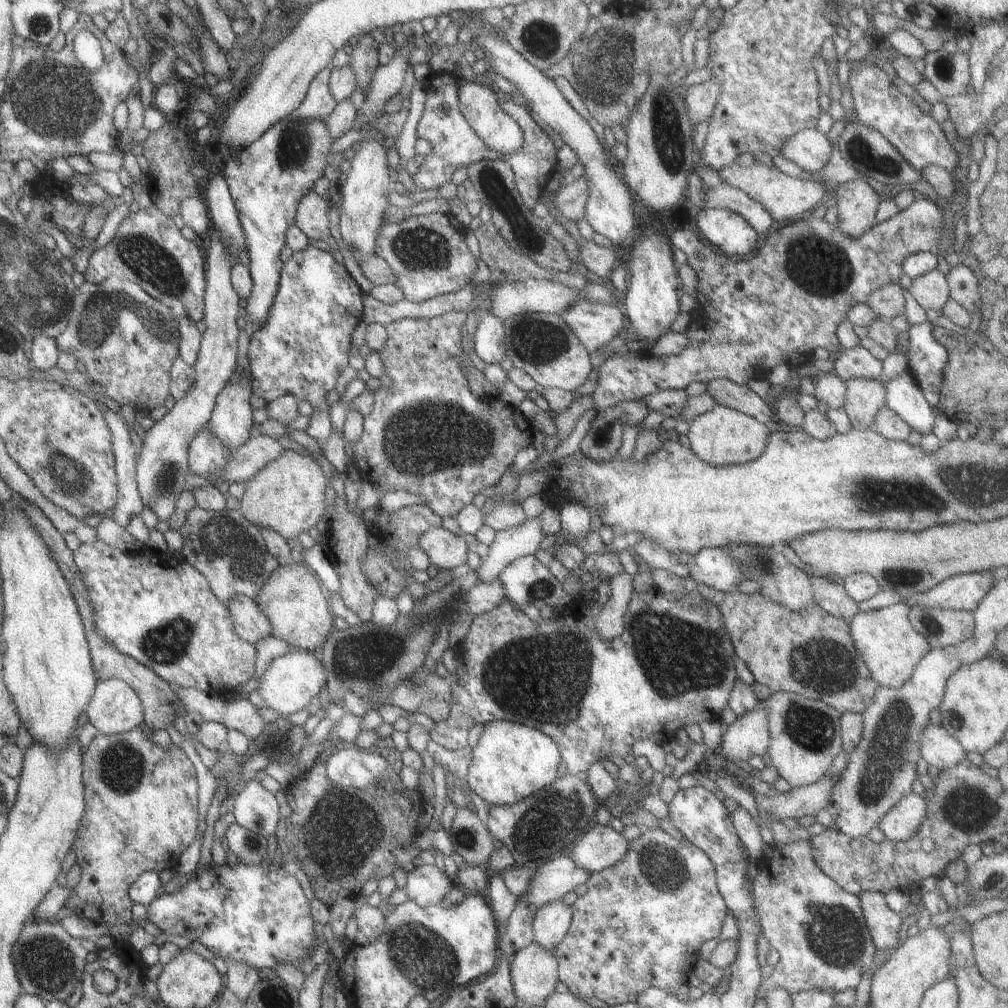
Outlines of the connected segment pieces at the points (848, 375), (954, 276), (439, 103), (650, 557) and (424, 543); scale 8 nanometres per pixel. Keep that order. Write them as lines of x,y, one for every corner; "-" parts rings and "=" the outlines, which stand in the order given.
859,345
847,348
847,350
841,349
841,354
833,362
831,373
843,381
853,378
884,379
882,362
=
959,263
951,268
944,278
948,286
948,298
951,301
963,306
969,313
980,307
978,286
982,282
973,276
969,268
=
431,71
417,85
417,90
424,93
424,103
416,127
416,138
423,138
430,144
430,150
423,162
417,165
415,174
410,176
415,188
438,190
451,180
451,175
461,166
469,166
483,159
499,159
478,136
469,131
468,124
458,109
457,91
462,79
451,72
=
641,539
632,546
633,552
643,560
647,566
652,569
661,568
679,576
679,578
686,578
689,575
688,565
681,565
672,561
667,550
661,548
659,544
651,542
651,540
=
442,526
432,527
421,534
417,547
425,552
429,563
435,568
448,569
465,561
469,550
463,537
448,532

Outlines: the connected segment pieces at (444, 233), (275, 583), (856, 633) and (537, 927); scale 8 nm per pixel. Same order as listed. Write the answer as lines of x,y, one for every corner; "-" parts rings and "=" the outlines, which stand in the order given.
450,213
407,216
401,222
382,224
373,254
387,262
403,299
419,303
468,286
477,259
467,249
464,234
462,225
=
292,561
289,566
279,564
266,582
263,582
259,594
253,598
271,626
270,636
287,642
289,648
317,650
334,630
329,600
325,600
316,577
303,563
=
897,602
885,608
859,611
855,616
851,616
846,625
857,658
863,662
873,682
877,682
880,687
902,686
913,672
919,658
929,652
923,635
919,635
919,632
909,626
908,607
904,602
=
562,898
543,904
531,920
531,940
543,950
554,952
571,923
571,908
563,904

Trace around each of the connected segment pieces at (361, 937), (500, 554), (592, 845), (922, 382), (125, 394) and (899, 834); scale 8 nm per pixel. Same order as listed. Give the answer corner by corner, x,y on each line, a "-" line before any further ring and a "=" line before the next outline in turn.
358,905
351,916
356,922
356,933
352,940
353,945
365,945
373,942
377,934
383,932
383,918
385,914
379,908
369,905
=
537,516
525,519
523,524
517,527
495,532
495,538
487,546
487,554
473,570
477,576
475,580
481,584
493,582
509,562
521,556
534,555
544,537
=
593,823
564,853
589,874
612,866
627,852
628,841
607,825
=
927,321
909,325
906,348
906,369
915,378
927,405
932,409
939,401
947,350
933,340
932,326
=
109,275
99,284
84,282
75,287
68,315
66,326
54,338
56,348
72,354
81,370
103,388
104,396
109,401
119,406
126,404
135,413
142,411
147,414
155,406
163,405
164,398
169,394
169,370
178,357
180,335
176,318
170,315
170,310
163,303
149,296
133,281
=
908,793
883,814
876,826
881,830
884,840
903,842
911,838
923,824
926,810
927,804
921,796

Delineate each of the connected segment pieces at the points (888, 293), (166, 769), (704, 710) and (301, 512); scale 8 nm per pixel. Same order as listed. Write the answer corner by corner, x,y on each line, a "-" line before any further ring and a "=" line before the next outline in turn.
888,283
876,289
864,304
871,308
875,316
883,316
885,320
891,320
902,314
904,302
900,286
897,283
=
141,722
135,728
124,733
115,733
112,735
100,735
97,733
82,756
81,778
84,794
84,809
78,822
75,838
72,840
72,846
69,850
75,863
81,867
81,874
77,886
73,888
73,891
69,896
66,896
64,906
60,910
60,912
65,912
67,916
75,915
78,918
87,918
87,920
91,920
93,923
100,925
109,924
109,926
113,926
113,924
130,923
130,908
132,907
132,902
127,896
129,885
135,880
135,878
144,872
160,871
165,867
174,869
180,853
185,850
195,838
195,828
197,826
197,797
196,776
192,762
185,757
181,749
172,743
167,750
158,748
153,742
151,742
151,740
149,740
149,738
147,738
146,734
149,732
151,732
151,730
=
607,579
603,580
595,591
597,594
595,602
585,600
586,596
582,595
578,599
571,600
568,605
563,606
557,616
550,620
543,620
540,617
535,621
529,620
523,614
523,611
517,610
517,606
513,605
509,600
503,600
499,606
495,606
495,608
491,608
491,610
487,610
487,612
475,617
460,644
463,658
460,660
456,655
453,656
457,681
451,686
451,702
449,702
447,718
437,720
437,722
423,720
424,725
426,725
427,734
429,734
429,741
435,742
435,744
446,750
453,751
466,746
467,732
472,727
477,727
479,723
484,724
492,720
515,722
525,727
539,730
539,732
549,736
557,744
560,753
560,760
556,770
558,778
572,775
580,780
585,780
587,770
589,770
589,766
592,763
595,763
597,760
602,761
611,754
624,759
636,740
647,739
654,743
660,742
666,745
669,737
678,729
683,729
683,726
687,724
699,725
703,720
719,720
721,710
726,707
729,692
737,681
733,664
735,654
729,636
727,636
727,632
725,632
723,627
723,618
721,618
717,606
707,599
705,593
703,593
701,599
705,601
704,606
702,606
701,603
698,604
691,598
688,598
687,593
663,592
663,590
656,587
652,587
647,592
633,591
623,616
623,632
617,638
613,638
613,640
603,640
593,630
593,620
594,614
599,612
600,606
607,602
=
284,449
243,486
245,490
238,509
241,516
257,529
269,528
287,541
316,526
325,510
325,491
329,484
327,476
313,459

